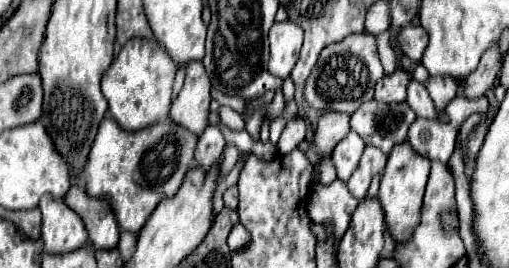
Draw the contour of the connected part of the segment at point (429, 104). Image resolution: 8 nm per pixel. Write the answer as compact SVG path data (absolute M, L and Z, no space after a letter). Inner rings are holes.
M413 75L409 81L409 91L407 91L407 103L411 105L411 109L417 113L417 117L425 117L425 119L441 119L445 121L445 115L437 115L435 105L427 93L427 87L423 83L419 83Z

